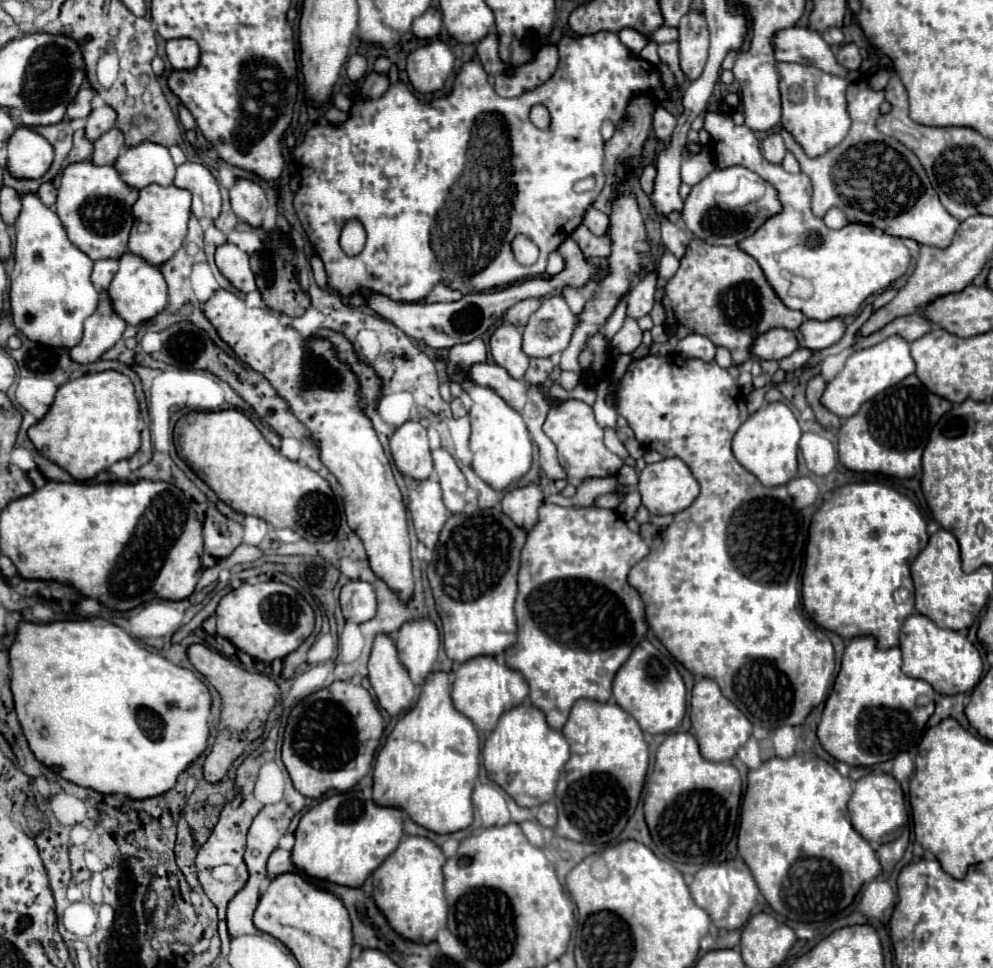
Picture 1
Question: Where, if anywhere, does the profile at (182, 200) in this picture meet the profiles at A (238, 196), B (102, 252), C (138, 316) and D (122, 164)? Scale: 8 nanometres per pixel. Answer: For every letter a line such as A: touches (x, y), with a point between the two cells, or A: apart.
A: apart
B: touches (134, 221)
C: touches (143, 258)
D: touches (156, 184)

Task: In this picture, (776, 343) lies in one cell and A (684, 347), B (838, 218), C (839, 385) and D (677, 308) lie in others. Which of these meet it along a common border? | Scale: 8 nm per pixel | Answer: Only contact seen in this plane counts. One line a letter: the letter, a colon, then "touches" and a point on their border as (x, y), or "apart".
A: apart
B: apart
C: apart
D: touches (766, 332)

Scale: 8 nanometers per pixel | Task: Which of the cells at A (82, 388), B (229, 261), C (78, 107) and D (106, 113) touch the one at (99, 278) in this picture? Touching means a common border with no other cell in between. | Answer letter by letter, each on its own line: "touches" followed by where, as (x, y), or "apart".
A: apart
B: apart
C: apart
D: apart

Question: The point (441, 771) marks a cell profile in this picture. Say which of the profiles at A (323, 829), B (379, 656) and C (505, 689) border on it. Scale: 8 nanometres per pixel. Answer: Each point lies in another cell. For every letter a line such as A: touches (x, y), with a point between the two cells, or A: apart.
A: touches (389, 805)
B: touches (412, 703)
C: touches (458, 709)

